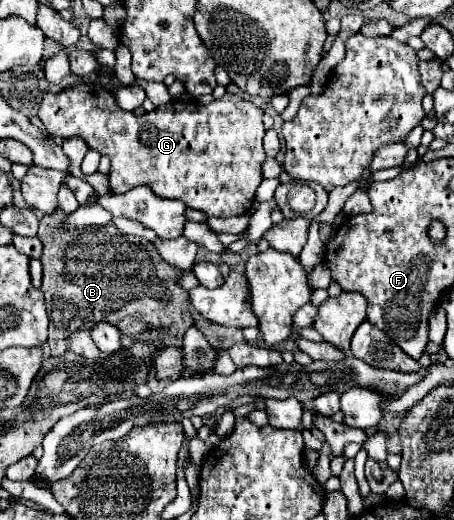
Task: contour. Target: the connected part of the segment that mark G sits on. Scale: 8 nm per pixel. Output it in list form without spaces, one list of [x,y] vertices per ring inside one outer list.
[[[76,84],[64,88],[58,94],[46,92],[38,110],[38,118],[42,120],[46,132],[58,138],[74,138],[80,136],[86,144],[100,154],[108,154],[112,160],[110,168],[110,188],[116,194],[122,194],[138,184],[148,184],[162,198],[178,198],[188,208],[198,208],[206,216],[228,218],[246,214],[252,208],[254,192],[262,182],[262,164],[266,160],[266,152],[262,148],[264,110],[254,102],[240,98],[238,94],[226,92],[220,100],[210,102],[208,106],[190,98],[174,98],[164,108],[156,108],[152,112],[144,112],[142,116],[134,116],[132,112],[122,110],[116,104],[116,98],[102,84]]]

